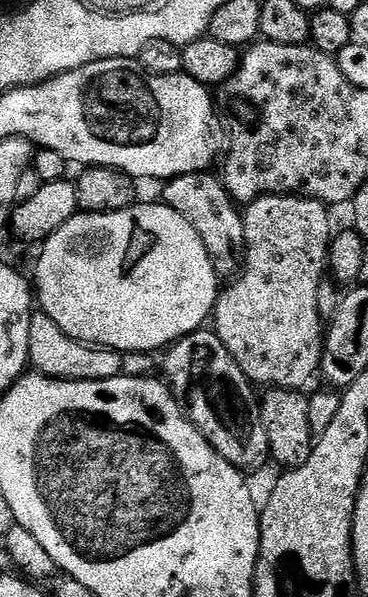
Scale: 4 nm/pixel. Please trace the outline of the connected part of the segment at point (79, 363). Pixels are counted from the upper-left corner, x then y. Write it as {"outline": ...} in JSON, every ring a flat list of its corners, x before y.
{"outline":[[34,312,31,316,31,332,29,333,29,366,38,374,45,374,48,378,62,378,72,382,94,382,95,380,111,380,122,377,125,366,122,351,111,350,108,346,90,346,87,342,80,342,67,336,44,312]]}

